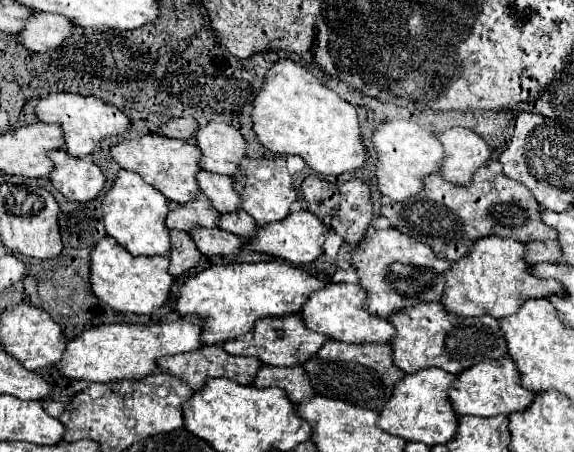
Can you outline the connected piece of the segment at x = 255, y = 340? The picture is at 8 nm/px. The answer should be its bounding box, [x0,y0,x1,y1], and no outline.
[223,315,331,367]

